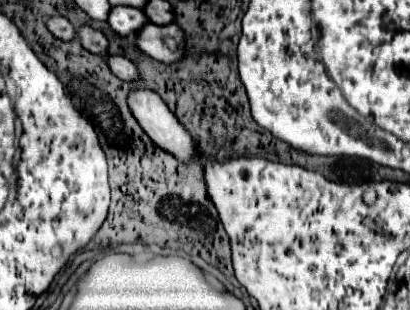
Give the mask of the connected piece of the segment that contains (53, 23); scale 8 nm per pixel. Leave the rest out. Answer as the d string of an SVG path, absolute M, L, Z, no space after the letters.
M51 17L47 21L47 27L49 31L57 37L57 39L63 39L63 41L73 41L75 35L77 35L77 29L71 25L69 19L65 17Z

